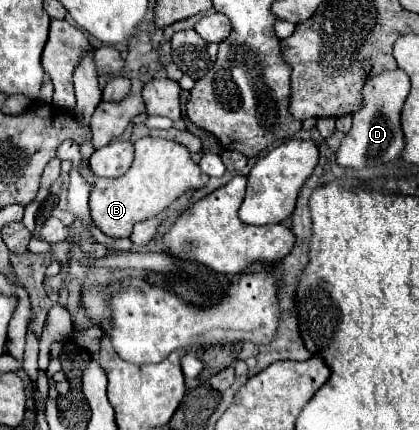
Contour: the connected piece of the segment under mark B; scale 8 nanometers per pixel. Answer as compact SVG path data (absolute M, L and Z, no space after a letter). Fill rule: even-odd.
M145 136L135 142L135 160L121 178L105 180L91 176L91 182L95 184L95 190L91 192L89 206L95 226L111 238L123 238L131 236L131 230L137 222L157 216L185 192L205 188L209 180L193 162L191 152L183 144Z

